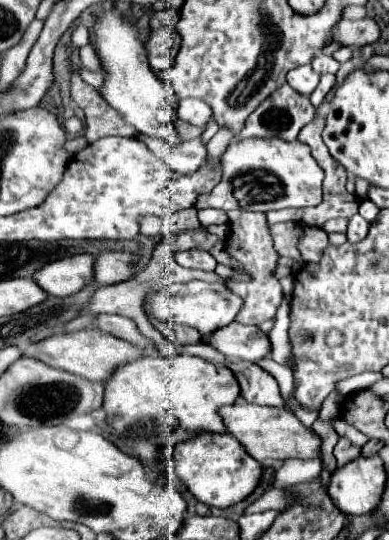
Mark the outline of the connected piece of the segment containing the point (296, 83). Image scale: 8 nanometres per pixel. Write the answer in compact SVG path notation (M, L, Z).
M303 65L287 73L287 83L303 95L311 95L311 91L319 85L319 73L315 73L311 65Z

